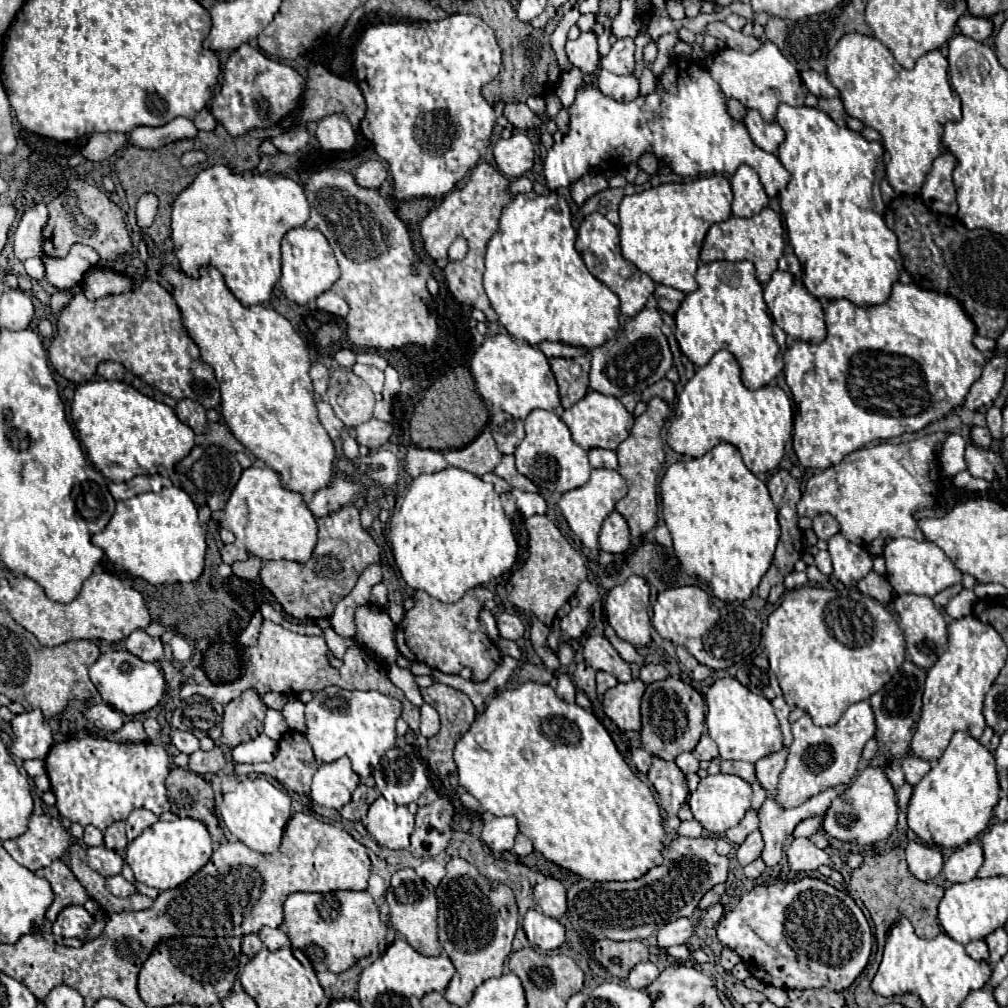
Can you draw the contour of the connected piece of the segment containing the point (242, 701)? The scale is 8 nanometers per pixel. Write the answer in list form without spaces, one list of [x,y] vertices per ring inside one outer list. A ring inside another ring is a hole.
[[[255,690],[243,692],[225,706],[221,742],[233,748],[245,740],[255,739],[260,734],[258,724],[263,726],[266,712],[267,706]]]

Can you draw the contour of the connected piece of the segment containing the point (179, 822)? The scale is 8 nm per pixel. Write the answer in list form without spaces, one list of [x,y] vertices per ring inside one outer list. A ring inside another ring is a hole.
[[[177,818],[171,822],[155,822],[149,830],[143,830],[129,846],[125,862],[135,872],[135,880],[153,886],[157,890],[169,890],[189,880],[211,858],[211,836],[203,822],[193,818]]]

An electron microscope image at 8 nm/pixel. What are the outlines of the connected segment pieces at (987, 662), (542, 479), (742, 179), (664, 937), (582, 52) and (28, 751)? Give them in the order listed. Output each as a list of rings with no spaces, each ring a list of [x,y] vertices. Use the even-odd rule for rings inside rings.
[[[965,616],[949,624],[949,650],[927,670],[923,712],[911,742],[911,750],[917,758],[929,762],[937,760],[957,730],[973,738],[983,734],[987,726],[983,718],[983,700],[999,670],[1005,666],[1005,660],[1007,646],[993,626],[983,624],[975,616]]]
[[[533,410],[525,418],[525,438],[515,450],[515,466],[541,490],[559,494],[583,486],[591,474],[587,452],[571,440],[571,432],[565,422],[549,410]]]
[[[743,164],[735,170],[735,174],[731,176],[731,188],[733,188],[733,214],[735,216],[743,216],[743,218],[749,218],[749,216],[755,216],[759,214],[769,198],[759,182],[759,176],[757,172]]]
[[[679,918],[675,922],[669,922],[657,932],[657,940],[661,948],[687,944],[691,936],[693,936],[693,922],[689,918]]]
[[[593,30],[581,32],[577,40],[567,40],[567,56],[573,66],[581,68],[587,74],[593,74],[599,66],[597,54],[597,36]]]
[[[41,710],[15,716],[11,720],[11,726],[15,734],[11,752],[15,756],[19,756],[21,760],[29,760],[29,758],[45,760],[47,758],[49,748],[53,746],[53,734]]]

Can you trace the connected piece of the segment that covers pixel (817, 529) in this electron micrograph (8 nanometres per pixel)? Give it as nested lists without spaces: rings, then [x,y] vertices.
[[[819,514],[817,518],[813,518],[813,532],[817,534],[817,538],[829,540],[833,534],[839,532],[839,524],[831,514]]]

